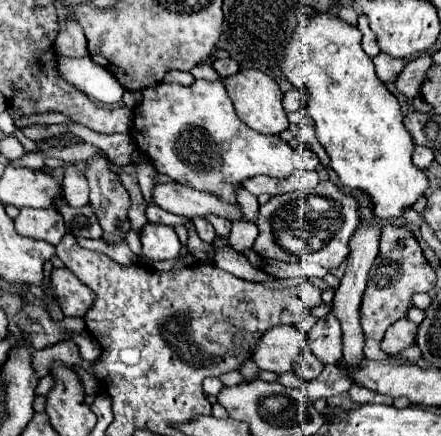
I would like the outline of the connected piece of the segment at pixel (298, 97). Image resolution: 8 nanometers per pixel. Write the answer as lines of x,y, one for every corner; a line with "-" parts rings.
291,88
289,92
283,94
283,108
285,112
295,112
295,110
301,110
305,106
307,98
303,92
299,92
297,88

